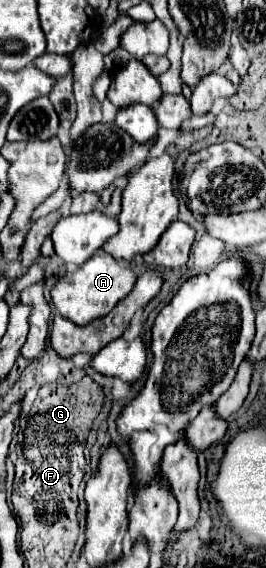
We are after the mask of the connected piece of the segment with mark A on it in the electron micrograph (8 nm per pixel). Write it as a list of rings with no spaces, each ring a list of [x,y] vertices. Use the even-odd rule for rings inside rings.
[[[99,250],[87,260],[87,264],[83,264],[75,272],[69,272],[63,278],[59,278],[55,282],[55,286],[51,288],[51,298],[53,298],[55,310],[63,318],[75,322],[77,326],[85,326],[85,324],[97,320],[99,316],[109,314],[113,310],[113,306],[133,290],[135,280],[137,280],[137,276],[133,274],[133,270],[129,270],[127,266],[119,266],[119,262],[115,262],[111,258],[111,254]]]

